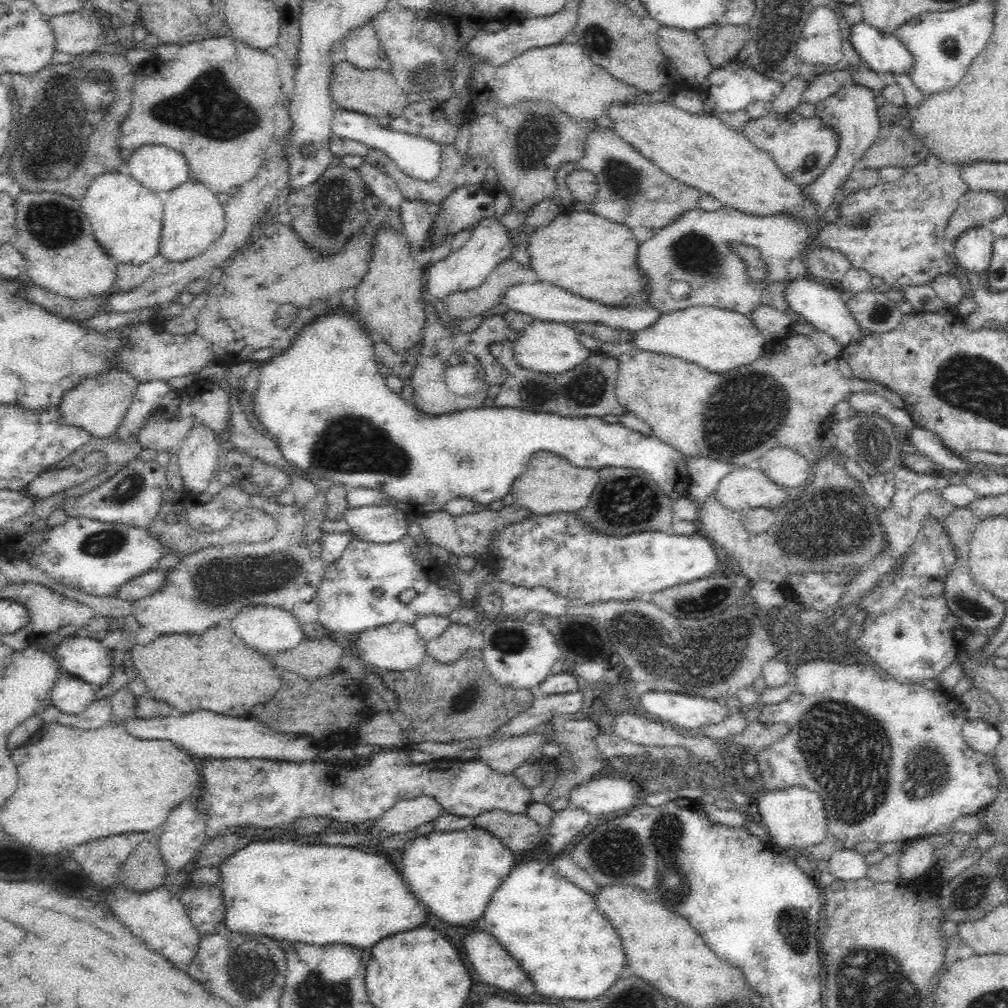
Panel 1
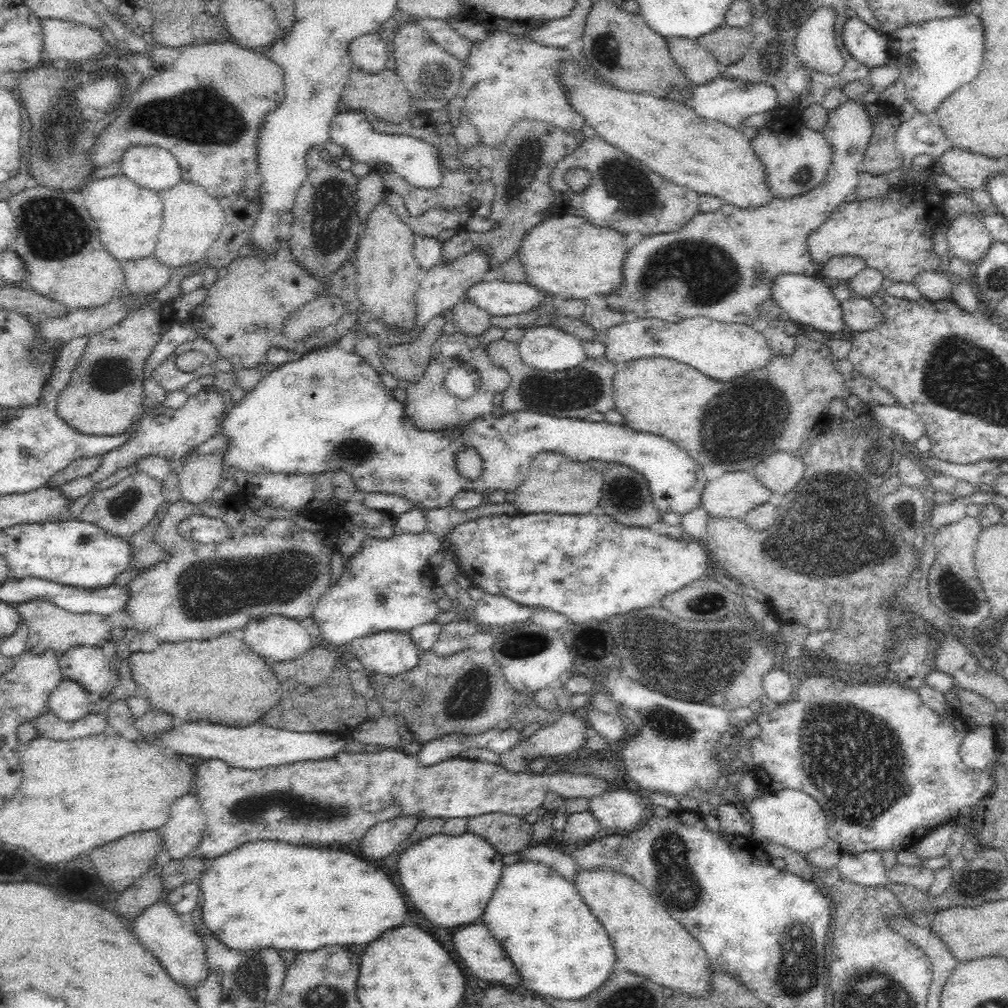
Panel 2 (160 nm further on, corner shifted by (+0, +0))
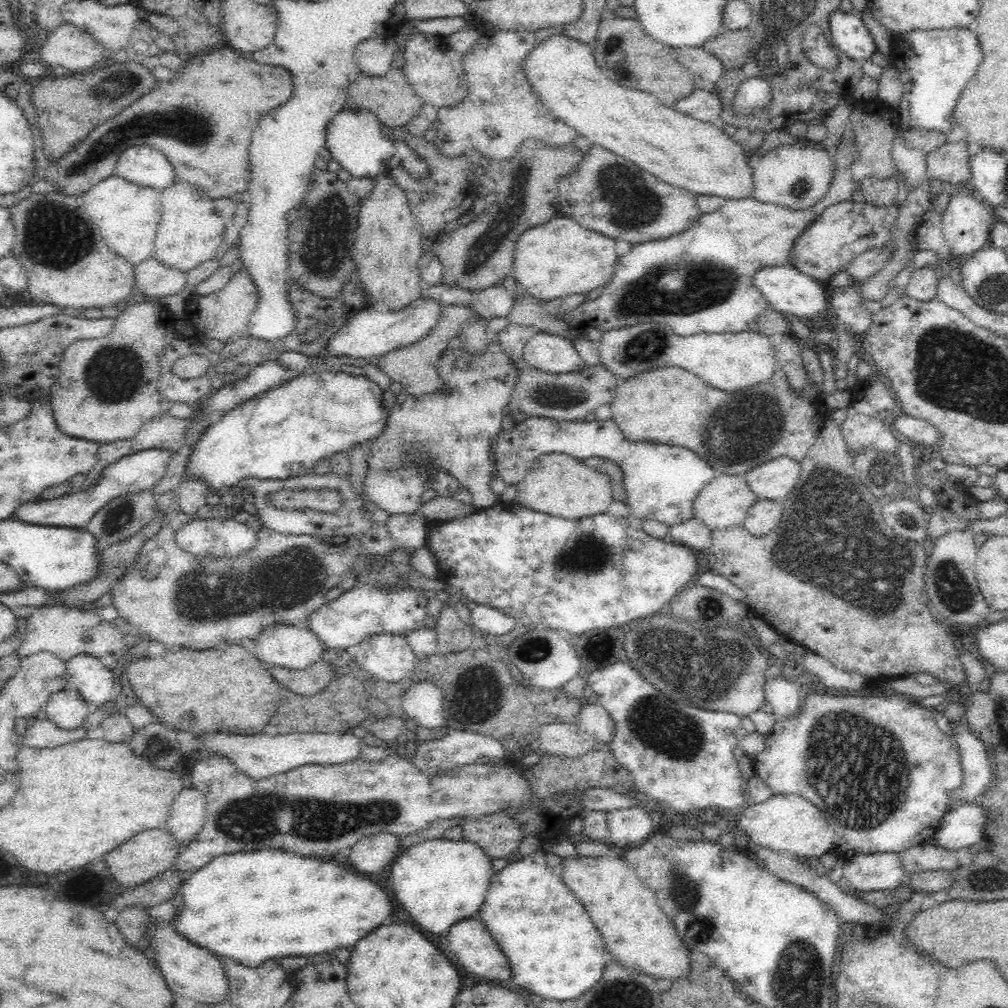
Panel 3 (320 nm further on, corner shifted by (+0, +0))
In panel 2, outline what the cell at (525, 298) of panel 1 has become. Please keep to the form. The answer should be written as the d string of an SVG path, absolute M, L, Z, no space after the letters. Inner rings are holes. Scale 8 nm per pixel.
M497 278L471 286L466 290L464 300L488 311L490 316L508 316L533 310L546 296L526 282L509 283Z

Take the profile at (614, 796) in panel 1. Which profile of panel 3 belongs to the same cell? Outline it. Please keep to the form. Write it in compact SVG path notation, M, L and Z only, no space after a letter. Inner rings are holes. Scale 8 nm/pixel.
M640 807L607 812L609 835L604 842L612 842L617 849L642 846L657 831L650 814Z

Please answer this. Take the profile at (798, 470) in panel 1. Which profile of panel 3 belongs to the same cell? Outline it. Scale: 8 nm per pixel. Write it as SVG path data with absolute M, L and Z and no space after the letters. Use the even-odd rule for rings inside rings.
M776 457L744 473L746 485L760 499L782 501L792 492L801 471L801 463L790 457Z

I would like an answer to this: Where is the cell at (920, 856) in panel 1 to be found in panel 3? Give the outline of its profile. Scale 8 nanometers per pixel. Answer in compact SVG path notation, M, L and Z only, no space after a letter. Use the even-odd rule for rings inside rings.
M977 801L959 806L945 813L936 829L938 847L957 852L962 848L982 848L989 814L983 802Z

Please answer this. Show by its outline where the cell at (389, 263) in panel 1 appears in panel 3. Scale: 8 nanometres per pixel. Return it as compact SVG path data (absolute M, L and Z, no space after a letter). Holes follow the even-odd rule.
M384 170L374 179L371 193L361 199L353 260L368 296L376 302L386 303L394 312L420 297L422 278L419 270L424 236L418 230L405 192L393 176Z

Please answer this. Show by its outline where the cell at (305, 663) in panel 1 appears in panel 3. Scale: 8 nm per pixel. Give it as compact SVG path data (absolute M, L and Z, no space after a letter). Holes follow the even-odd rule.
M325 660L302 670L270 668L270 674L283 688L302 696L316 696L326 688L332 678L332 668Z

